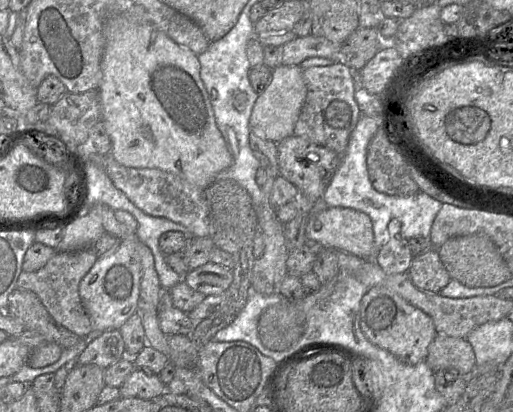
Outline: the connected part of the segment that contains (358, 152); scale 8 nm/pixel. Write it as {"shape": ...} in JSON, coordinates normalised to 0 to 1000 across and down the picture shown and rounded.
{"shape":[[[704,277],[682,328],[676,362],[665,376],[663,400],[630,468],[630,485],[639,502],[692,507],[723,529],[733,612],[768,570],[793,583],[815,573],[838,575],[844,536],[864,498],[825,464],[799,476],[760,476],[727,456],[715,410],[715,362],[737,313],[729,286]]]}

